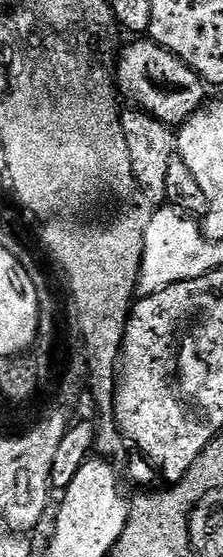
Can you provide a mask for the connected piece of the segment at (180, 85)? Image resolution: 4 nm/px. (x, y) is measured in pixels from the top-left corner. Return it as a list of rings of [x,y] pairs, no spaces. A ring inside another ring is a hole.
[[[134,39],[130,46],[118,57],[116,85],[127,93],[143,112],[157,118],[165,125],[177,127],[204,103],[207,86],[190,66],[185,65],[178,56],[162,48],[153,39]],[[146,40],[146,41],[142,41]]]

